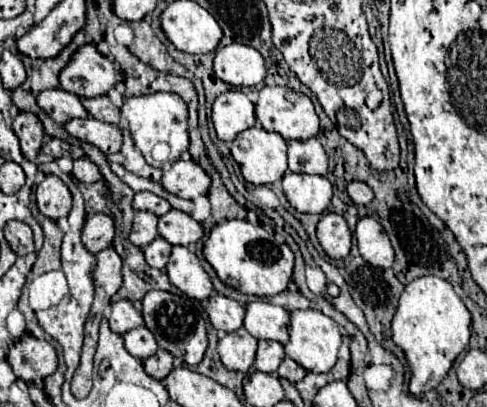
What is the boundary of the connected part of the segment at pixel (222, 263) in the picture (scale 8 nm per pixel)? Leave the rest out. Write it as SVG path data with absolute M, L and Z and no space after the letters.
M224 220L210 230L204 242L204 258L216 270L218 278L242 294L276 296L286 290L292 278L294 254L288 244L276 244L274 236L262 226L252 226L248 220Z

